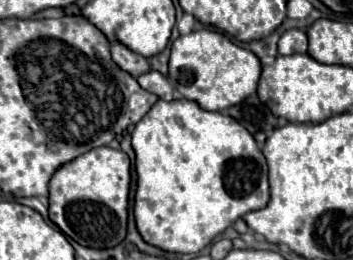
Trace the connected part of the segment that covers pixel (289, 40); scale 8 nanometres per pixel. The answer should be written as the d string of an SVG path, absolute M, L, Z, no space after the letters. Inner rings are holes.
M289 29L279 39L279 53L293 55L293 53L307 53L307 35L301 29Z

